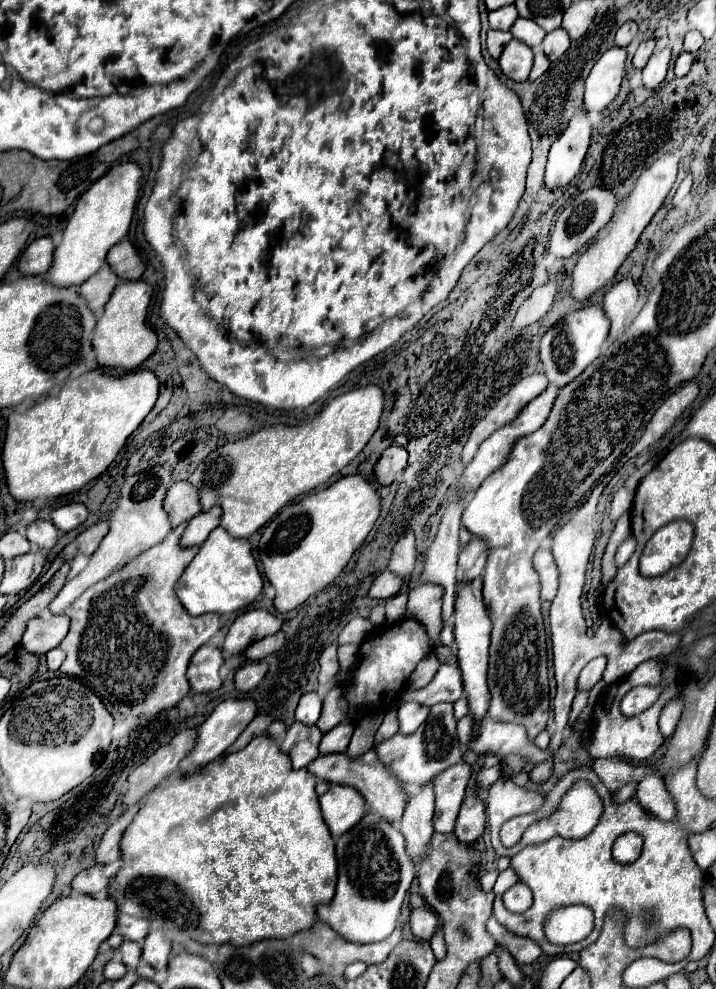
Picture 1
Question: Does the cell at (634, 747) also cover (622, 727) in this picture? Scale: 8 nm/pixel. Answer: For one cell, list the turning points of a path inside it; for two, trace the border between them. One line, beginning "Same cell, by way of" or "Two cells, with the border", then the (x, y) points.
Same cell, by way of (630, 737)

